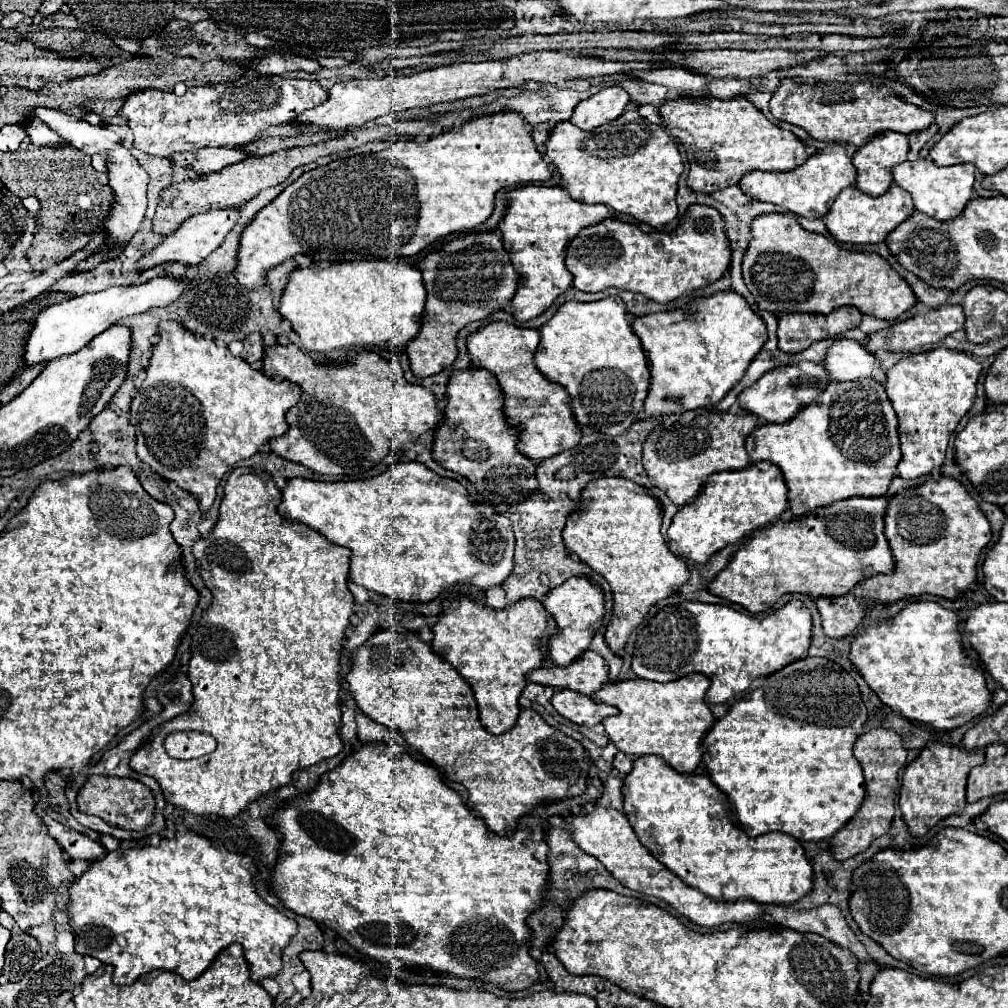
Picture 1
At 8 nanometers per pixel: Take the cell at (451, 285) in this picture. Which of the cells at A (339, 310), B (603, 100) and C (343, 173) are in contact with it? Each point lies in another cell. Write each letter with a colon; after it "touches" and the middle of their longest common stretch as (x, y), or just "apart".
A: touches (421, 317)
B: apart
C: touches (452, 235)

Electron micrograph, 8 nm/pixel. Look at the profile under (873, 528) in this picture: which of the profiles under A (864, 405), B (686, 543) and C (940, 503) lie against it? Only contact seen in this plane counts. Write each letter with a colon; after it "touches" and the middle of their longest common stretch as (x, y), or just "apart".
A: touches (839, 501)
B: touches (761, 529)
C: touches (877, 573)

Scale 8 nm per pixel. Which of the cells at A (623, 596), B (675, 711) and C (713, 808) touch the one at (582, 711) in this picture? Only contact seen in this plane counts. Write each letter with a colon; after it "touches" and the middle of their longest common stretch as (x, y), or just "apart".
A: apart
B: touches (606, 704)
C: apart

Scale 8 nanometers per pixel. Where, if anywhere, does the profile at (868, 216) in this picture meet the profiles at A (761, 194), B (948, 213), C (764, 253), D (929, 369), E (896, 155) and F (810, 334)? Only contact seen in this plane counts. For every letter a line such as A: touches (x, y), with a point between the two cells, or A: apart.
A: touches (836, 197)
B: touches (908, 193)
C: touches (842, 244)
D: apart
E: touches (872, 195)
F: apart

